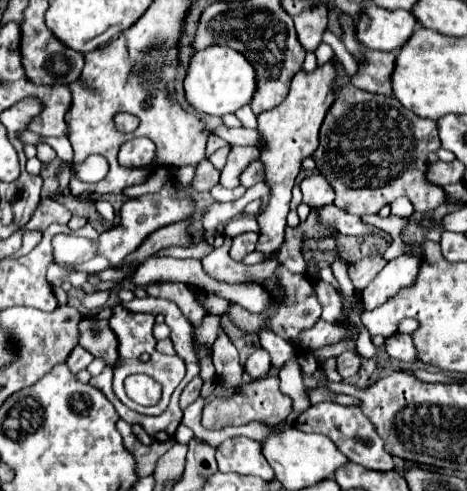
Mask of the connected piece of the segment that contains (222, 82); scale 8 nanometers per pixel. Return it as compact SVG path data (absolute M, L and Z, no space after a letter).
M209 47L195 51L189 61L189 69L183 81L187 103L203 115L225 115L235 113L239 107L247 105L255 93L253 67L245 57L229 47Z

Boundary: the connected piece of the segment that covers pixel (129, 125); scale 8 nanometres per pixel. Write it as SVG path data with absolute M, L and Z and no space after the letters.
M120 112L114 117L115 127L117 127L117 131L121 131L121 133L133 133L135 129L137 129L137 125L139 125L139 121L137 121L137 117L133 117L131 113Z

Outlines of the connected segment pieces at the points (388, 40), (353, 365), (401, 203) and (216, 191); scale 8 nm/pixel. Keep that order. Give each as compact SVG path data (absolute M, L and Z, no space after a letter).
M377 5L365 7L357 19L357 41L367 49L395 51L417 29L417 19L411 11L389 11Z
M341 353L337 357L337 373L343 379L355 375L359 371L359 365L361 365L361 361L359 361L359 355L357 353Z
M405 197L398 198L391 205L391 214L397 216L410 216L414 212L412 203Z
M217 183L217 185L211 189L211 195L213 195L213 199L217 199L217 201L235 201L237 197L241 197L241 193L245 193L245 187L227 189L227 187L223 187L221 183Z

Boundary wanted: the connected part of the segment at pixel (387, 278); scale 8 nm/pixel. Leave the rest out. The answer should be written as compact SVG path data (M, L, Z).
M397 257L391 259L385 269L369 283L367 289L361 291L361 299L365 303L365 309L371 311L391 297L395 297L401 289L411 287L417 281L421 261L415 257Z

